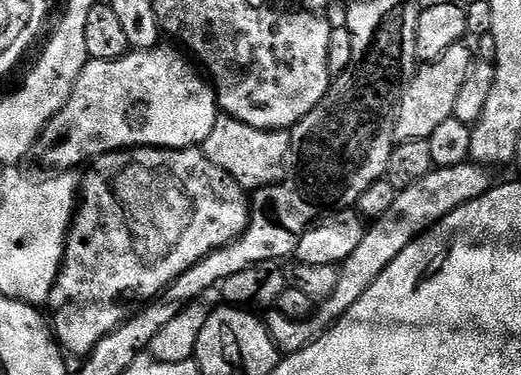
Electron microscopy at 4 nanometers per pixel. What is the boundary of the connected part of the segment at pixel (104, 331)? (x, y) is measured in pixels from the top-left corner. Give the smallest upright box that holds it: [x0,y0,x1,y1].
[47,147,251,347]

